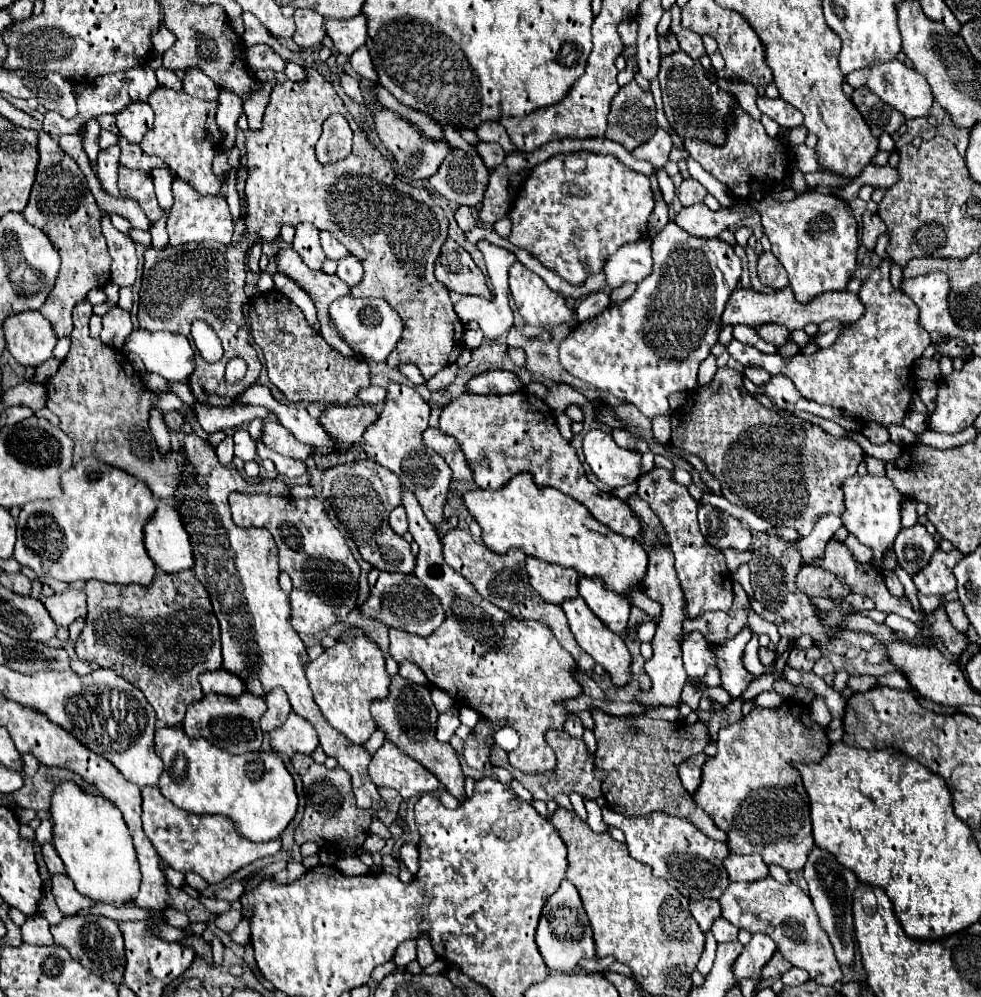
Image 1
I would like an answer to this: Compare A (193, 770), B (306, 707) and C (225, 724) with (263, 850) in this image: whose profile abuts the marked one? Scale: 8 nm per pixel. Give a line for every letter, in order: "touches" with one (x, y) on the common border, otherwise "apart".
A: touches (213, 814)
B: apart
C: apart

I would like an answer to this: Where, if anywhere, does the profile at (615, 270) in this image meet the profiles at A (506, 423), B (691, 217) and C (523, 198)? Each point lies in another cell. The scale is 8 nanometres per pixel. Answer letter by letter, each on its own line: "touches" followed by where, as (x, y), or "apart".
A: apart
B: apart
C: touches (618, 249)

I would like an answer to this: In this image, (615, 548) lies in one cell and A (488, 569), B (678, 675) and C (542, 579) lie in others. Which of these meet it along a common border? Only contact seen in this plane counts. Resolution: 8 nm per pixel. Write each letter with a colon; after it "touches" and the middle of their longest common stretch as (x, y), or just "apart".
A: touches (502, 553)
B: touches (646, 570)
C: touches (554, 563)

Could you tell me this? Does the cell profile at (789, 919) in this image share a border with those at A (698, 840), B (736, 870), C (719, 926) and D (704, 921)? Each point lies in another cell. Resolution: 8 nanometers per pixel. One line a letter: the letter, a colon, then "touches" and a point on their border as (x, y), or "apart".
A: touches (724, 890)
B: touches (750, 881)
C: touches (730, 922)
D: touches (720, 907)

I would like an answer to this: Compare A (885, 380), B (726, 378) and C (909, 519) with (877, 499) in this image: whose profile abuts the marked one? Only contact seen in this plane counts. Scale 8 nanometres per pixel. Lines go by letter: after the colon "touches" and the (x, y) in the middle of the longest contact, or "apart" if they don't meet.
A: apart
B: touches (842, 491)
C: touches (901, 513)

